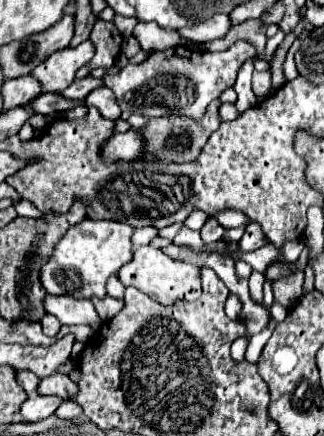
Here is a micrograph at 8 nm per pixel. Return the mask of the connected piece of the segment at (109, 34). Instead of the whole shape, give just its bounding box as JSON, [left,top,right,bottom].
[77,20,123,78]

